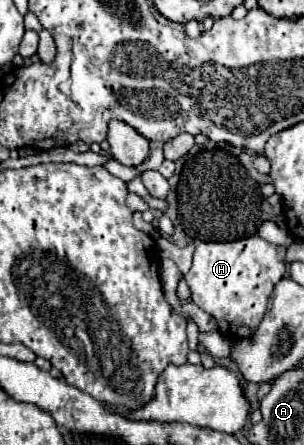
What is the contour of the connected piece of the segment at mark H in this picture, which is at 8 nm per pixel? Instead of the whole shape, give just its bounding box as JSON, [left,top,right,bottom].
[184,235,286,341]

